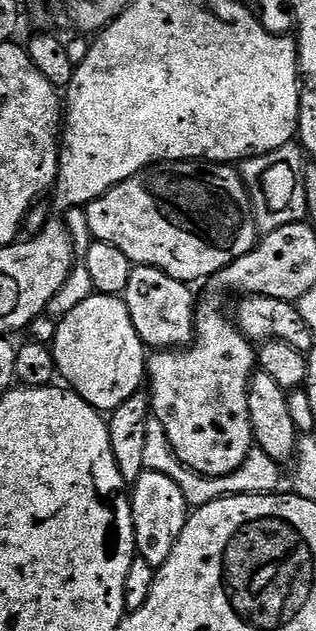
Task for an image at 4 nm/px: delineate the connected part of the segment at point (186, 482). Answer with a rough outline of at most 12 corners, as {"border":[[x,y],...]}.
{"border":[[147,419],[146,471],[180,486],[191,509],[226,496],[277,493],[279,461],[258,447],[240,470],[201,476],[184,466],[158,420]]}

